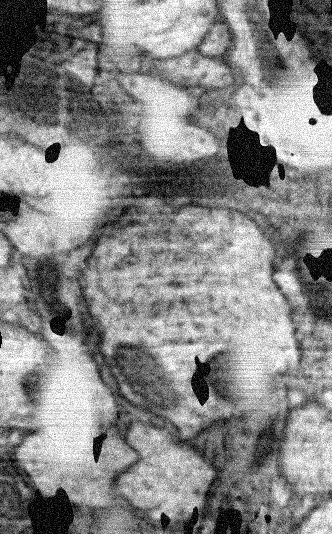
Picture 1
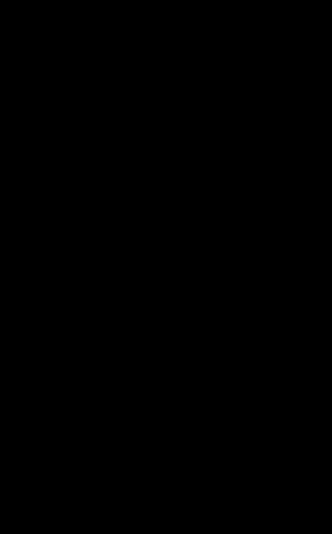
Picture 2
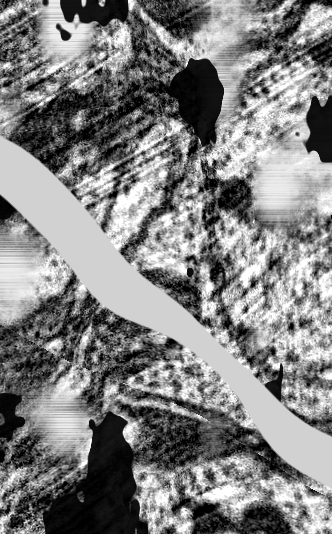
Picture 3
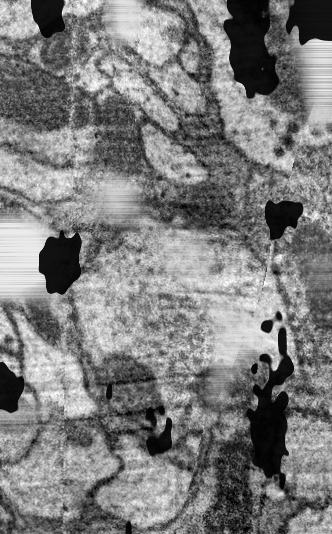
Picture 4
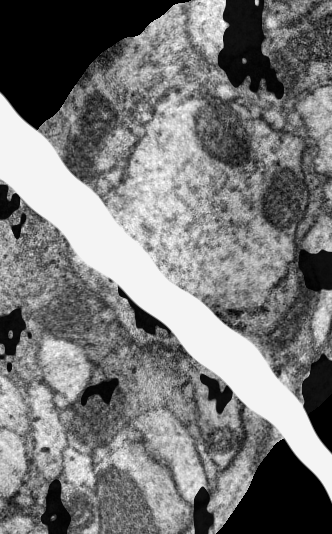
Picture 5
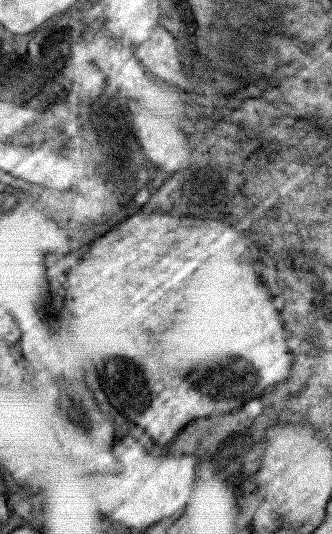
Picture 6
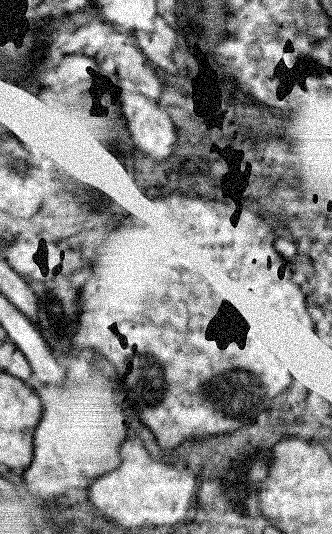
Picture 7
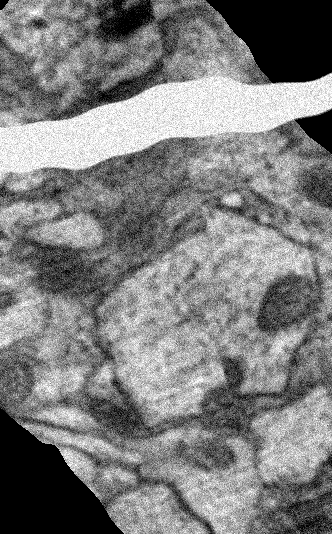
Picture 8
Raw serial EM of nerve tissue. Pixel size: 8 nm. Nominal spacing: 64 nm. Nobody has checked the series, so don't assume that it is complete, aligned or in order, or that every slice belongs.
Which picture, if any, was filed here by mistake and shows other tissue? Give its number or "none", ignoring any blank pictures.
3

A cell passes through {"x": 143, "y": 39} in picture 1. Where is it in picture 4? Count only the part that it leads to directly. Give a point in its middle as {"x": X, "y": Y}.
{"x": 154, "y": 35}

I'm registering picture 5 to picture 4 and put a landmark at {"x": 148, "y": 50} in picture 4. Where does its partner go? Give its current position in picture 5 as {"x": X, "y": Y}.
{"x": 7, "y": 444}

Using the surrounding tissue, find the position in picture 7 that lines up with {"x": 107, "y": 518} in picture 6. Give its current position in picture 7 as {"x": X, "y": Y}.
{"x": 111, "y": 519}

